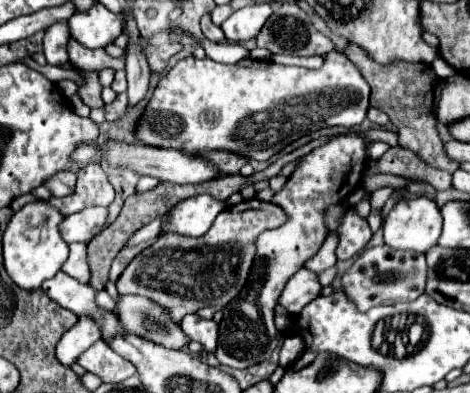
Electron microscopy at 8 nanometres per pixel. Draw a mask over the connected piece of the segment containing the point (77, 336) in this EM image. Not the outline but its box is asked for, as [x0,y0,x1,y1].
[57,317,101,366]

